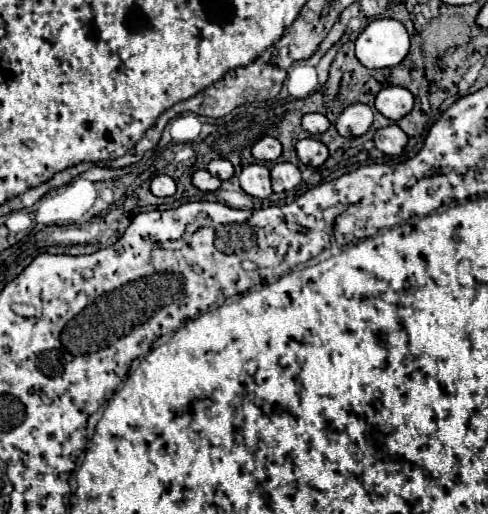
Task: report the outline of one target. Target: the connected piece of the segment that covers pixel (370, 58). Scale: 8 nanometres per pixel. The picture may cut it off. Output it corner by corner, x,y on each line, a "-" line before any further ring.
392,18
372,20
356,40
356,58
366,68
400,64
410,50
410,36
402,22

